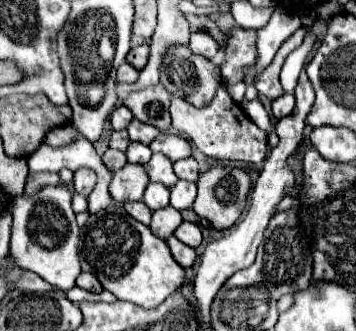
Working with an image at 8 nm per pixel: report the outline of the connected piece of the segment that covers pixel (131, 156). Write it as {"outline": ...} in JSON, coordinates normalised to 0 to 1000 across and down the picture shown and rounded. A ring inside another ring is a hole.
{"outline":[[[365,429],[360,453],[354,453],[354,471],[360,471],[360,489],[376,489],[376,495],[410,495],[427,471],[427,453],[421,441],[410,435],[393,435],[393,429]]]}

